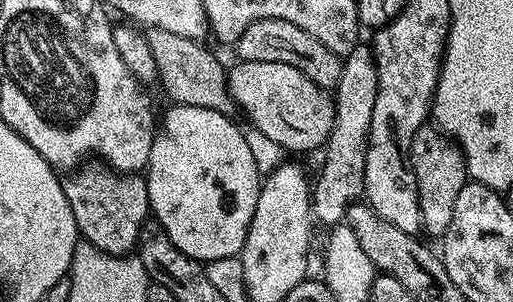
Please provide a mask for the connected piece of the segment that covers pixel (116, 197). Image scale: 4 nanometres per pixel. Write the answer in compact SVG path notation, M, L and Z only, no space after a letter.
M97 166L87 171L79 170L75 179L67 178L64 183L68 205L72 205L72 213L76 217L79 236L104 253L129 256L137 248L140 229L151 214L145 178L138 173L115 174L105 166Z

